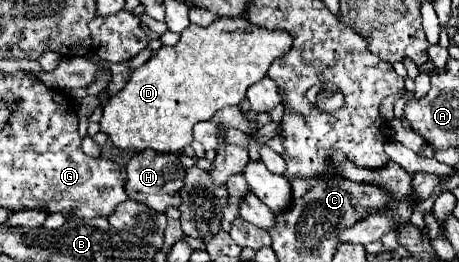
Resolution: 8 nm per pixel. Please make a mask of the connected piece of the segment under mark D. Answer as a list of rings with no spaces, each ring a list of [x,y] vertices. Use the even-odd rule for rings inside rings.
[[[243,16],[237,18],[217,18],[209,26],[191,24],[179,38],[179,42],[171,48],[159,48],[153,56],[139,66],[131,76],[125,88],[111,96],[111,100],[103,108],[101,130],[109,134],[113,144],[121,150],[141,152],[145,148],[157,152],[179,152],[183,146],[191,144],[193,124],[201,120],[209,120],[223,106],[237,106],[251,84],[259,82],[269,66],[281,58],[293,46],[293,38],[285,30],[269,30],[263,26],[255,26]]]

